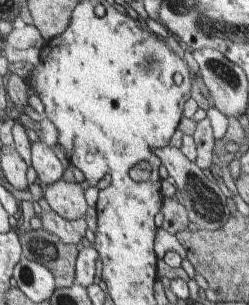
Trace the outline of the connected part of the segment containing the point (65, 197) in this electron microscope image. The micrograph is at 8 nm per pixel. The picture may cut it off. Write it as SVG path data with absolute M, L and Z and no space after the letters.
M61 178L53 184L44 186L44 197L52 210L67 220L81 220L89 205L85 198L85 190L77 182L69 182Z

